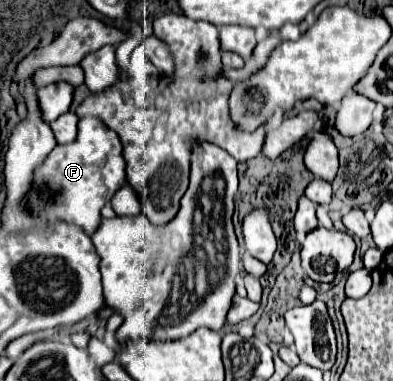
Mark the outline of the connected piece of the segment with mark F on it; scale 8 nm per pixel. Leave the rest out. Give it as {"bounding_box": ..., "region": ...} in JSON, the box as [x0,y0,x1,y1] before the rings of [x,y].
{"bounding_box":[26,116,126,234],"region":[[[84,116],[78,122],[78,138],[72,144],[58,144],[36,170],[26,204],[46,220],[70,220],[92,234],[100,222],[100,208],[110,202],[124,182],[126,172],[120,138],[102,120],[96,120],[96,116]]]}

